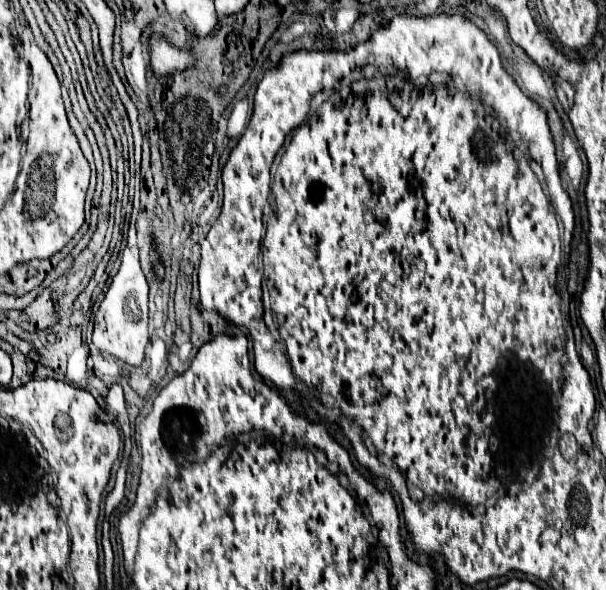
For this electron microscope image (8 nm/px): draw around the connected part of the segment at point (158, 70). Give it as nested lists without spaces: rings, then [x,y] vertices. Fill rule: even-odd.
[[[159,36],[151,38],[151,66],[157,76],[171,76],[175,70],[185,70],[193,62],[193,56],[165,42]]]

